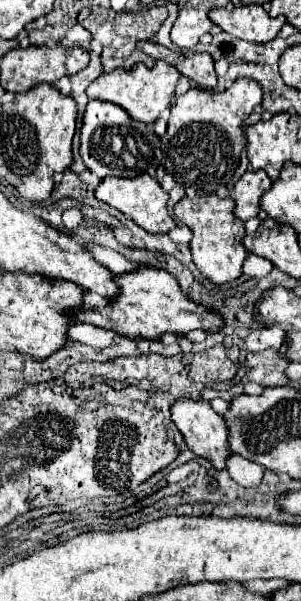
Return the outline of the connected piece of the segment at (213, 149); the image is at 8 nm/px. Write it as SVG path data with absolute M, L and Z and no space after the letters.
M238 78L224 92L190 88L170 108L168 130L160 138L164 168L182 188L194 188L200 196L214 194L218 186L228 186L238 168L240 152L246 146L242 122L262 102L262 86L252 78Z

